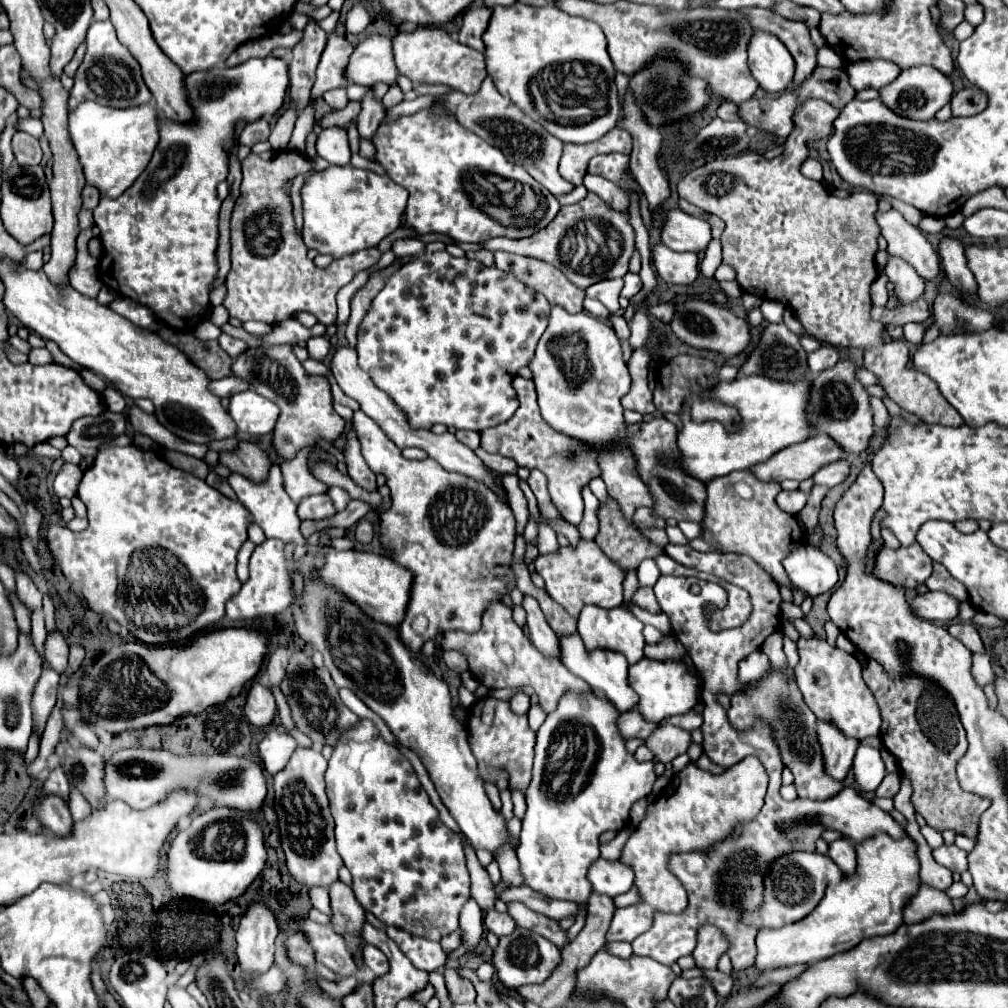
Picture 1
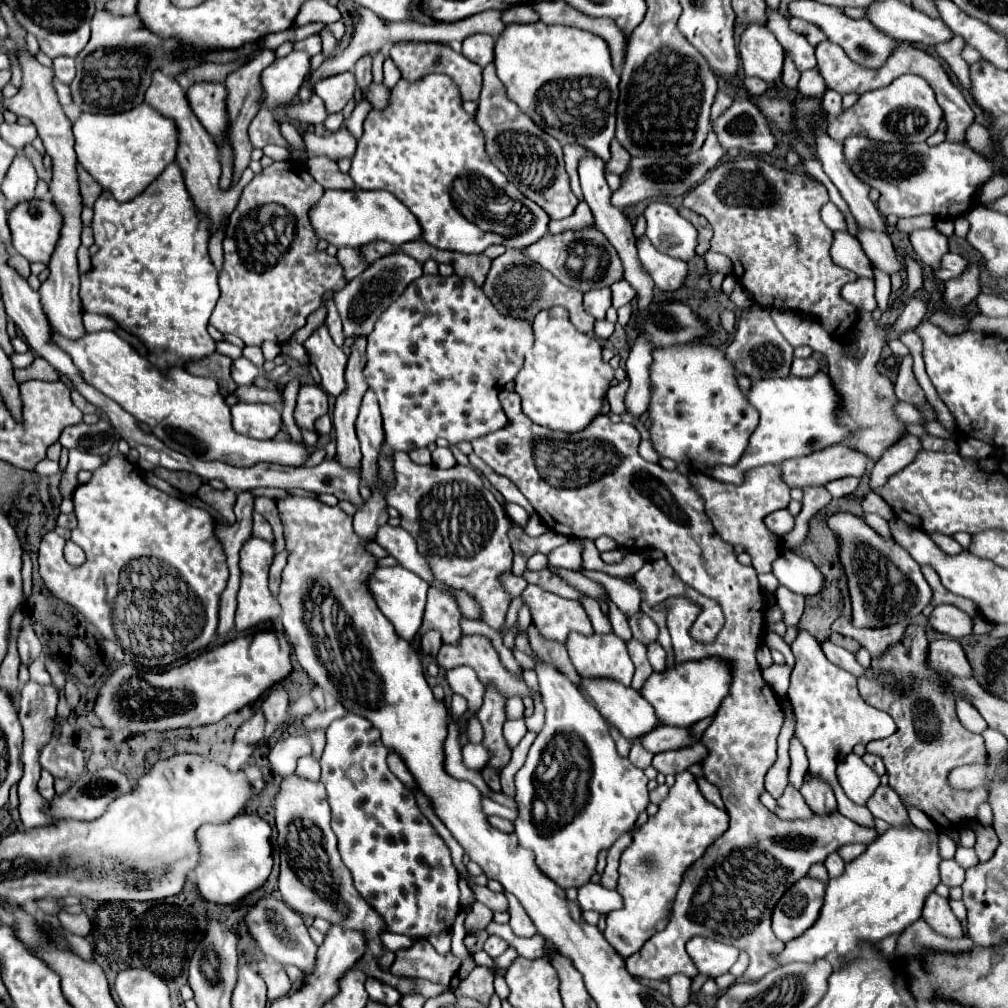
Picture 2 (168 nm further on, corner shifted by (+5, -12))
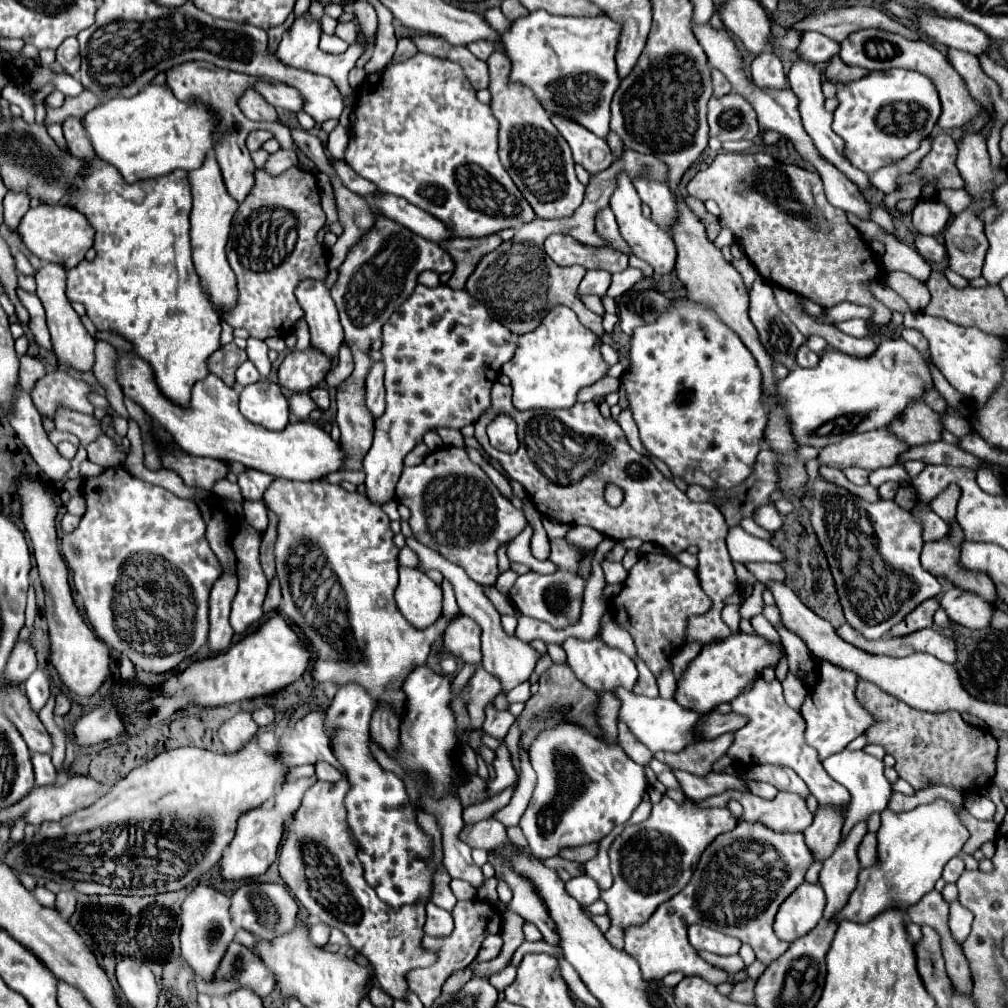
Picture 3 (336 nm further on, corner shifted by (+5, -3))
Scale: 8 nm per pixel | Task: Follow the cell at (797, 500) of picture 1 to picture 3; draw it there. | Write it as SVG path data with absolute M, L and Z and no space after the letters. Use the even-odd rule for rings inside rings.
M762 505L760 509L756 509L754 521L756 521L760 527L764 527L764 529L768 529L768 531L772 531L772 533L778 531L778 529L782 527L782 523L784 523L782 515L778 513L778 509L776 509L774 505Z

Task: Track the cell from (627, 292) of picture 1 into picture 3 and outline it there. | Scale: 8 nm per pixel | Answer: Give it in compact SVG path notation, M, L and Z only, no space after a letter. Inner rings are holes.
M628 267L628 269L620 271L620 273L614 273L612 275L612 285L610 285L610 289L608 289L606 295L618 297L618 295L626 293L628 289L632 289L636 283L640 283L642 279L644 279L642 271L640 269L632 269L632 267Z

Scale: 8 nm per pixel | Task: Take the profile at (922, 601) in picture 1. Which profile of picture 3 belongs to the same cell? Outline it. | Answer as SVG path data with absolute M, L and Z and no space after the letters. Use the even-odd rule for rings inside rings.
M956 587L944 589L940 595L940 607L948 613L952 623L958 623L968 629L984 629L990 623L992 605L980 601L974 593L964 593Z

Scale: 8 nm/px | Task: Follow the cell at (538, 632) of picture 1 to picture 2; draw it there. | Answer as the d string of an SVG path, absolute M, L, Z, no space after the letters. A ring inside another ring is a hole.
M536 658L536 674L538 674L538 680L540 680L542 704L544 704L544 708L546 708L546 722L544 722L544 728L540 730L540 734L536 736L534 744L532 744L530 750L528 750L526 764L524 764L524 766L518 770L518 774L516 774L516 804L518 804L518 818L516 818L516 822L514 822L514 824L516 824L516 836L518 836L518 840L520 840L520 844L522 844L524 848L528 848L528 850L532 850L532 852L536 854L536 864L538 864L538 868L540 868L546 876L550 876L560 888L570 888L570 886L580 888L582 884L590 882L590 876L596 872L596 856L598 856L598 852L600 852L600 850L608 850L608 846L612 846L612 842L616 842L618 836L622 836L624 832L628 832L628 830L634 826L634 822L638 820L640 812L644 812L646 806L650 804L650 800L648 800L648 788L646 788L646 784L648 784L649 780L644 776L644 772L642 772L640 768L636 768L628 758L618 756L616 746L614 746L614 740L610 738L610 732L608 732L608 722L606 722L606 720L600 716L600 712L582 696L582 692L580 692L572 682L568 682L568 678L564 678L564 674L560 674L554 666L542 664L538 658ZM538 802L546 804L546 816L544 816L544 820L538 820L538 818L534 816L534 804L538 804Z

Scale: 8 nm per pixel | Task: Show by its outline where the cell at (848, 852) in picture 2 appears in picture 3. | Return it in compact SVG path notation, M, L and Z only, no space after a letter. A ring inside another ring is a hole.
M866 833L862 839L862 845L858 847L858 861L862 867L868 867L876 861L876 835Z

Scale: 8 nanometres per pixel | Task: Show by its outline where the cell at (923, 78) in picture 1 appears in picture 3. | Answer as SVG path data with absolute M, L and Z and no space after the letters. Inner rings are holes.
M910 69L872 71L868 77L864 77L860 81L852 81L852 85L838 85L836 97L838 97L840 105L834 111L832 129L846 141L844 153L852 161L852 165L856 165L858 169L864 169L868 175L872 175L880 167L890 165L890 163L906 157L908 153L916 151L920 141L932 133L932 129L940 117L940 99L938 99L938 91L936 91L934 83L926 75L922 75L918 71L910 71Z

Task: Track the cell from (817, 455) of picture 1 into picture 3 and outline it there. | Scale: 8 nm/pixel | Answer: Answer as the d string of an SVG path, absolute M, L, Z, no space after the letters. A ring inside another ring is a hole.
M874 429L868 433L846 437L836 445L820 449L816 459L820 461L820 465L828 465L834 469L862 467L866 471L874 471L894 465L898 455L906 449L908 445L892 437L892 433L888 433L886 429Z

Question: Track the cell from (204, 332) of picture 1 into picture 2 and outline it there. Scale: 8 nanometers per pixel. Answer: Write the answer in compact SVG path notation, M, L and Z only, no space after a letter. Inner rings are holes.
M225 340L216 341L216 352L226 355L232 358L232 360L235 360L242 355L242 349Z

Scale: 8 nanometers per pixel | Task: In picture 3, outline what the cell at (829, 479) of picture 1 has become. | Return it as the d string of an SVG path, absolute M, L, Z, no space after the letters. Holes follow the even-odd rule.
M848 467L844 469L844 475L854 483L854 485L866 485L868 483L868 471L860 467Z

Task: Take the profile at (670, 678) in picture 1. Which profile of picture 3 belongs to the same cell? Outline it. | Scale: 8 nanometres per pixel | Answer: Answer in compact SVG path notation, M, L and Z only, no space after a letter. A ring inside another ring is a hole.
M736 633L734 637L708 643L702 647L698 657L694 657L688 669L676 683L674 701L684 709L692 709L696 713L708 713L716 709L720 703L728 703L740 693L752 687L752 681L762 675L762 669L768 665L776 665L782 655L782 645L774 645L764 641L760 635Z

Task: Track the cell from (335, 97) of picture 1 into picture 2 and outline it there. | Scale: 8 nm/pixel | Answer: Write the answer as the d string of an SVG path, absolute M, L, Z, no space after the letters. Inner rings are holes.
M312 94L308 102L286 104L284 112L286 112L288 120L292 120L292 122L296 120L296 122L302 122L302 124L322 124L324 118L328 116L326 110L324 110L324 102L316 94Z

